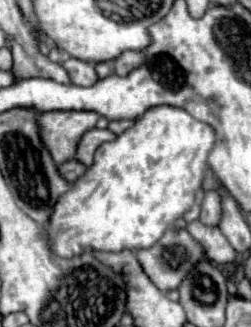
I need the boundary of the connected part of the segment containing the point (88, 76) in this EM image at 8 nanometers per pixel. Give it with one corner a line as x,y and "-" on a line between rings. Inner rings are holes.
68,58
62,66
68,72
70,80
74,84
78,84
78,86
90,86
90,84
96,84
98,82
96,72
94,72
94,66
90,62
82,62
78,58

